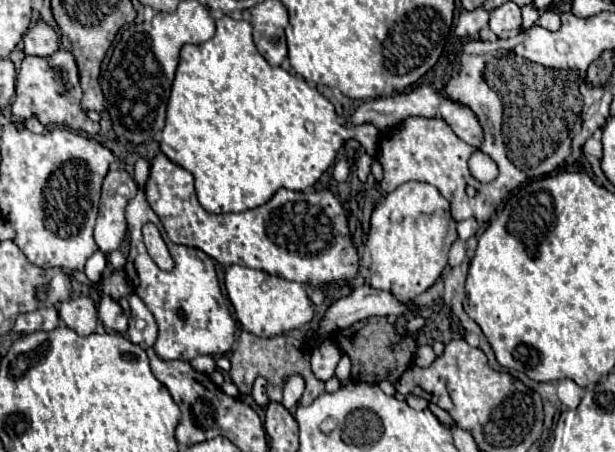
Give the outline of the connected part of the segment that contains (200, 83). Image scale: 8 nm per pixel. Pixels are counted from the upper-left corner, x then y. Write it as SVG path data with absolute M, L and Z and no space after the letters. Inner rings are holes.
M220 17L216 21L216 33L210 41L202 43L202 45L184 45L182 53L180 53L180 65L176 69L176 79L172 83L172 93L168 99L168 109L166 109L166 125L162 129L162 141L160 141L160 151L176 165L184 167L186 171L190 171L198 183L198 201L202 203L202 207L208 213L214 215L222 215L222 213L238 213L238 211L246 211L246 209L254 209L264 205L280 187L284 189L292 189L292 191L302 191L310 185L314 185L320 175L332 165L332 161L336 159L342 143L352 137L352 131L346 131L346 127L342 127L338 123L334 105L320 95L314 87L310 87L304 79L300 79L298 75L292 75L288 71L284 71L282 67L272 67L256 49L254 41L252 41L252 25L248 21L234 21L232 17Z

